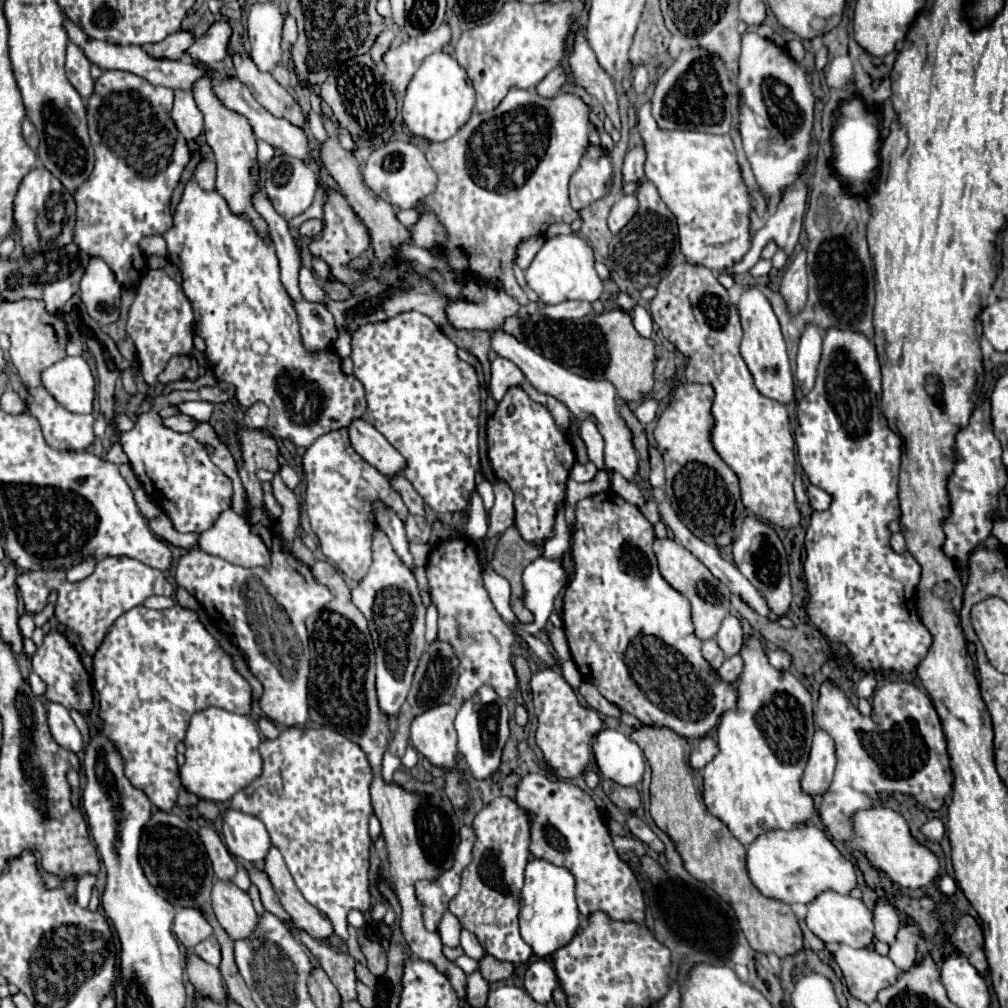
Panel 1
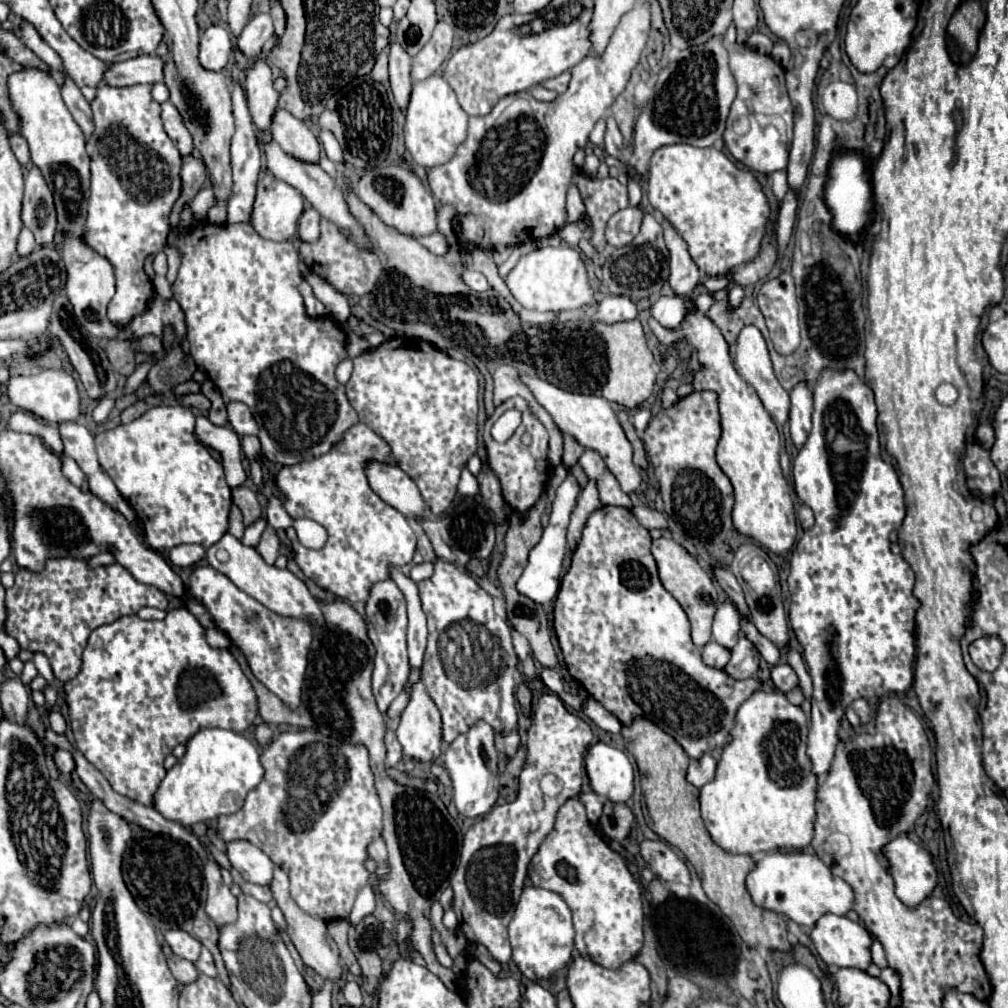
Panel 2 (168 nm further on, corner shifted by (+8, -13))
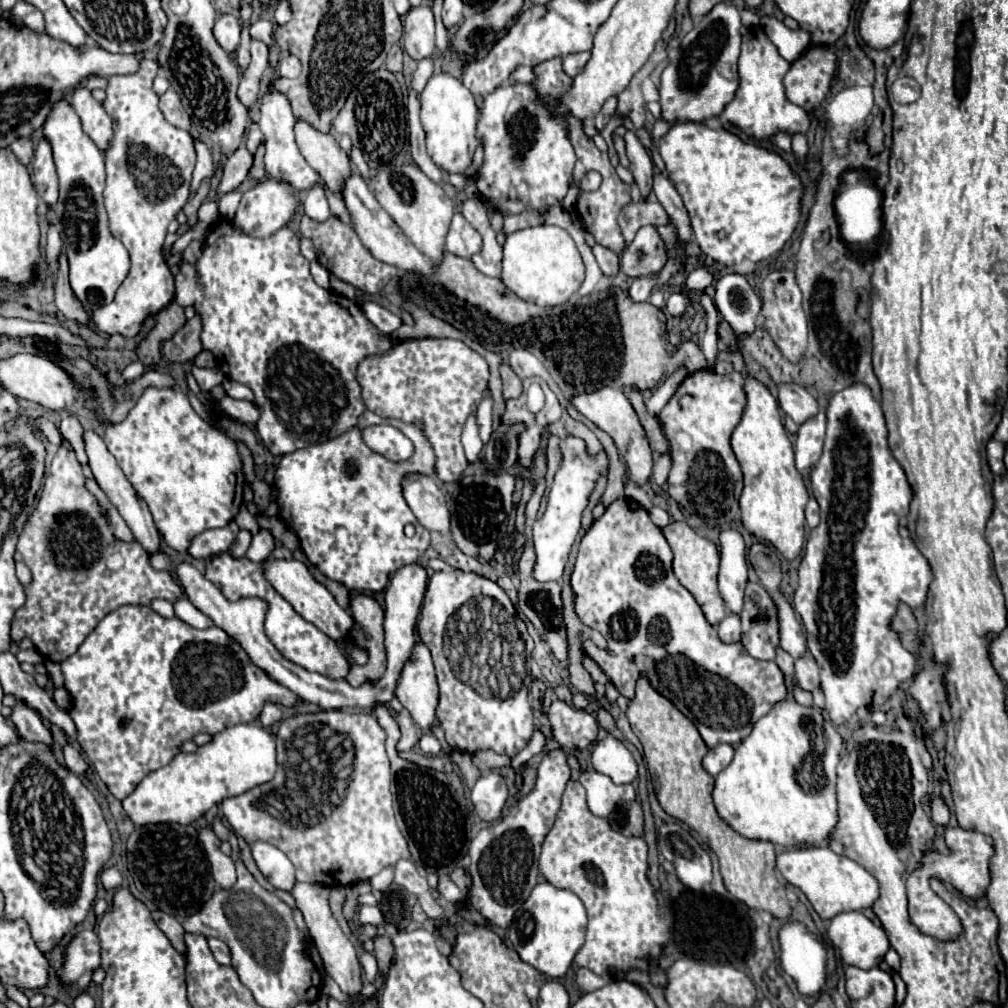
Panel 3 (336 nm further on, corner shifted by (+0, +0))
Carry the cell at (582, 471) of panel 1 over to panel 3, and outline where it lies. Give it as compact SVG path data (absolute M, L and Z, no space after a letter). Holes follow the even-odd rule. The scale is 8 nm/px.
M573 436L565 438L561 442L561 452L563 452L563 462L561 462L559 472L555 474L555 482L549 492L547 510L545 510L543 518L539 518L533 526L533 542L535 542L535 552L537 552L533 576L539 582L551 582L551 580L559 580L563 576L563 568L567 564L569 550L581 528L581 514L587 506L589 494L591 494L599 474L607 474L607 466L609 466L605 452L601 452L597 458L587 456L585 442L581 438L573 438Z

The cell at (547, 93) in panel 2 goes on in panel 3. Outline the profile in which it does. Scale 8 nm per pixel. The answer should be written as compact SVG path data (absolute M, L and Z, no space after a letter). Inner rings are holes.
M519 66L509 78L509 82L523 82L523 84L531 84L533 80L535 80L535 72L529 66Z

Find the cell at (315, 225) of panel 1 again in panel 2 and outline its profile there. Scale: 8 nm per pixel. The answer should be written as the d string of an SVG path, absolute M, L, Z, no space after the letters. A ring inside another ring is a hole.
M313 207L303 211L303 215L299 219L299 237L303 241L315 243L319 239L319 219L321 219L321 215Z

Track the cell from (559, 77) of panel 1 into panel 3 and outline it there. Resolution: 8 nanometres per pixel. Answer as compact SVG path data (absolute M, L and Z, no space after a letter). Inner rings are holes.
M577 52L577 54L569 54L569 56L565 56L563 58L563 72L567 74L567 76L575 76L575 74L579 74L581 70L583 70L583 66L587 64L587 60L589 60L589 52Z

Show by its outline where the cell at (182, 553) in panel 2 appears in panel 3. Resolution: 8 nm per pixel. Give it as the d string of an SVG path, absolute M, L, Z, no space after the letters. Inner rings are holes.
M229 522L223 528L205 530L191 540L191 546L189 546L187 552L193 558L209 558L209 556L227 552L231 548L231 544L235 542L237 532L239 532L239 526L235 522Z

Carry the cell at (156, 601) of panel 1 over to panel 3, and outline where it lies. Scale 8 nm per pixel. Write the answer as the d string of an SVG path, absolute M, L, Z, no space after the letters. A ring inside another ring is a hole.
M157 598L157 600L151 602L151 608L153 608L157 614L161 614L163 618L171 618L171 616L173 616L173 602L169 602L169 600Z

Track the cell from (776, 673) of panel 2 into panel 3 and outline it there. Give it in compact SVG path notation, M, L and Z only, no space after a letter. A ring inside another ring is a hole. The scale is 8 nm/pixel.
M809 650L795 660L795 682L803 690L815 690L819 686L819 666Z

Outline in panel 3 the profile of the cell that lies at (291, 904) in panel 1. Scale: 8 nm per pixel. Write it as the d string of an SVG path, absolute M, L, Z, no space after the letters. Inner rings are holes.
M297 882L295 888L291 890L297 908L303 912L309 936L315 944L315 948L319 950L319 956L323 958L325 964L325 972L341 986L343 992L347 994L357 994L361 990L361 966L357 964L357 952L353 942L345 936L345 932L341 930L339 922L333 918L331 910L329 910L329 888L327 886L319 886L319 884L303 884Z

